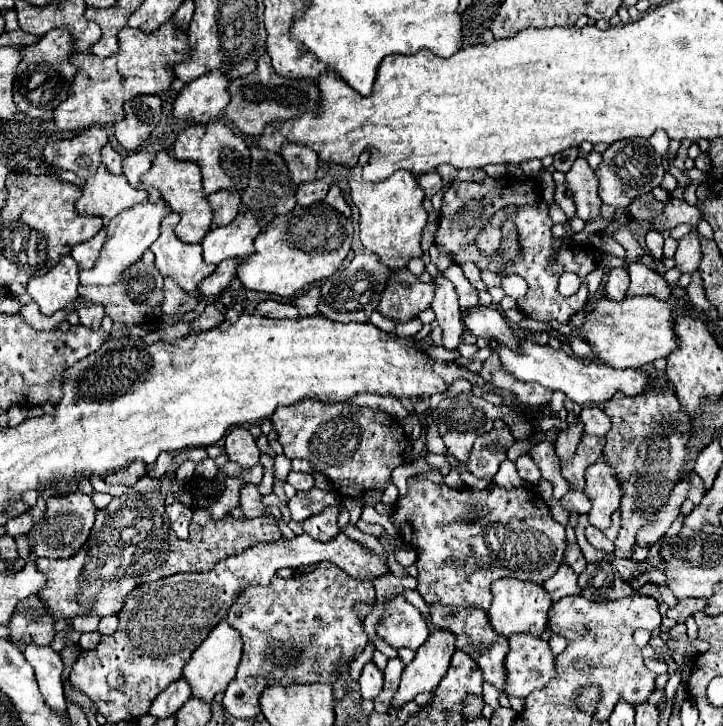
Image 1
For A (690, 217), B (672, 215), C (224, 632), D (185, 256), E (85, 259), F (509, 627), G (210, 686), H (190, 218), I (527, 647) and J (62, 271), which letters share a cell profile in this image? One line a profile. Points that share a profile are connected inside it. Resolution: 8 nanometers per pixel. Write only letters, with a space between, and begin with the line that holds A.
A B
C G
D
E
F
H
I
J

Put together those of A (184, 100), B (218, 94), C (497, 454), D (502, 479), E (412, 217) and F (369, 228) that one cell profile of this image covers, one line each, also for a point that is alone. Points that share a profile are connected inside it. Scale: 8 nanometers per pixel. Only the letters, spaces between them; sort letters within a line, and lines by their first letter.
A B
C
D
E F

